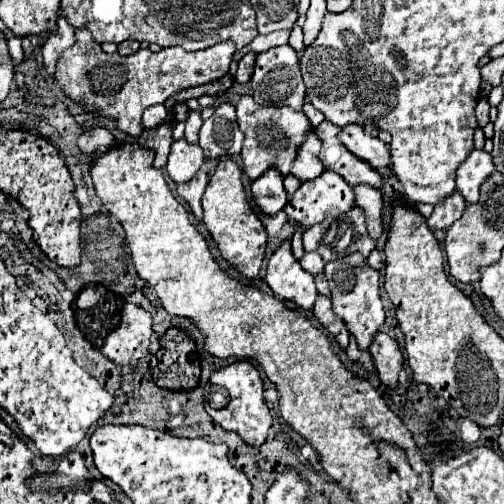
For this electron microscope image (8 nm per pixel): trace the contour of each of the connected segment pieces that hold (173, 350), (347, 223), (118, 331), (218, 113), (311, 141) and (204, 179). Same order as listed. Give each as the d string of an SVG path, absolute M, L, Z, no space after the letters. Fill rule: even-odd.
M169 328L161 338L161 350L151 356L153 382L165 390L191 390L199 384L199 354L187 332Z
M355 206L345 214L325 218L325 222L305 230L303 248L307 252L319 252L323 262L333 262L353 252L361 252L367 258L375 248L375 242L369 238L365 212Z
M127 302L123 306L119 326L105 336L99 350L105 358L119 366L137 364L147 354L151 334L153 330L149 312Z
M221 104L215 108L215 114L203 122L199 132L199 146L209 160L229 158L241 152L243 132L235 120L235 106Z
M309 134L305 146L301 146L301 154L297 154L297 162L293 162L291 174L301 182L315 180L317 176L321 176L325 172L325 166L319 160L319 150L321 150L321 140L315 134Z
M199 170L189 182L185 182L185 186L177 186L177 194L191 206L191 212L193 212L193 216L195 216L197 222L201 222L201 216L203 216L201 196L205 192L207 182L209 182L209 176Z

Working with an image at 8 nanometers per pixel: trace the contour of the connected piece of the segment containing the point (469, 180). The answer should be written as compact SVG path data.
M485 150L473 152L465 164L459 166L457 170L457 192L465 198L467 204L477 204L479 202L479 190L481 184L495 172L491 154Z

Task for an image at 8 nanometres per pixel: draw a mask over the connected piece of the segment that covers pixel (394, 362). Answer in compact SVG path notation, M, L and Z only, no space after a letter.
M379 332L377 338L373 340L373 346L369 348L379 380L387 386L387 388L397 388L399 384L399 372L403 368L403 356L399 352L397 342L387 336L385 332Z

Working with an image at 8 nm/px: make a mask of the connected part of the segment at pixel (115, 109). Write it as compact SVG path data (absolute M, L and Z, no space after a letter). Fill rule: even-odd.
M83 28L75 30L75 38L77 42L65 50L57 62L57 86L67 98L81 104L85 112L113 120L117 128L131 138L139 138L143 132L141 116L145 108L153 104L165 104L165 100L175 92L223 78L229 72L233 54L237 50L235 44L227 40L199 52L163 48L161 52L139 50L137 54L119 56L117 52L105 54L101 46L91 38L91 34Z

